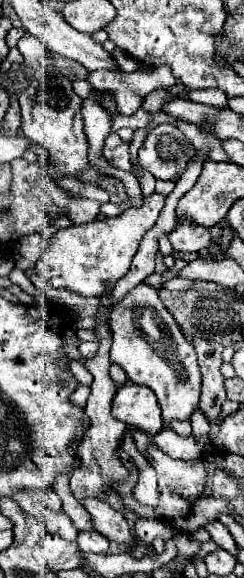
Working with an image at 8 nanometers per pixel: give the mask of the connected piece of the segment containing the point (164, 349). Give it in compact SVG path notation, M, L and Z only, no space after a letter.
M141 282L129 290L111 312L111 362L119 364L135 384L151 388L163 410L165 428L173 420L189 420L201 394L201 372L193 344L183 336L175 318L159 300L159 290Z

